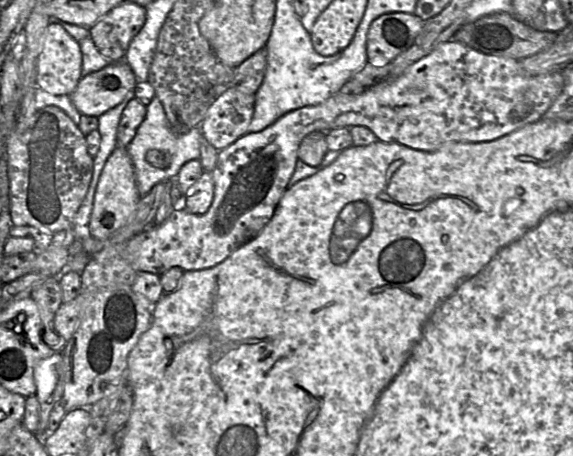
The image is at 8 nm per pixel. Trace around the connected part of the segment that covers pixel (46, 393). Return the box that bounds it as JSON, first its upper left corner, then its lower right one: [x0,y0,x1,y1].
[34,350,62,437]

